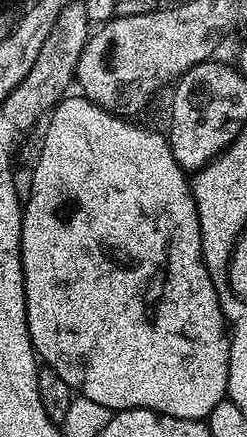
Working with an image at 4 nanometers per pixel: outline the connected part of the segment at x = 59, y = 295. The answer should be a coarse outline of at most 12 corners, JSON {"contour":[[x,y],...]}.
{"contour":[[61,100],[21,216],[33,350],[208,420],[221,296],[169,140]]}

